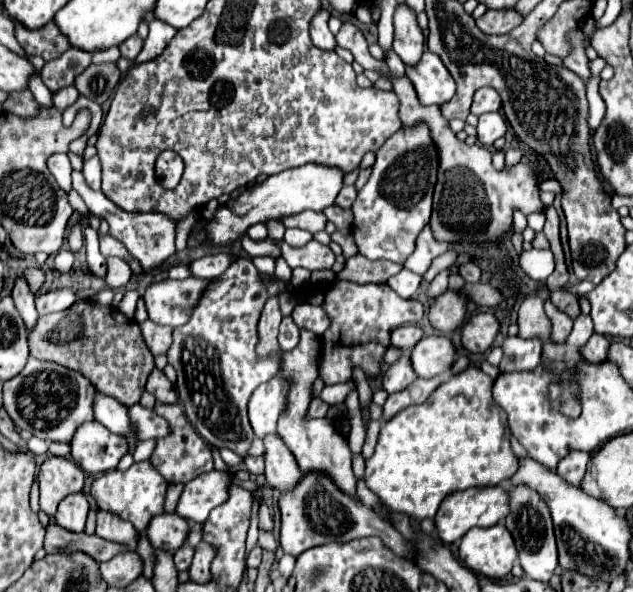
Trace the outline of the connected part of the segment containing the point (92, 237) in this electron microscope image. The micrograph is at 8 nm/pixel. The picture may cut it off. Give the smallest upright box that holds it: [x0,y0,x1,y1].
[84,226,106,278]

